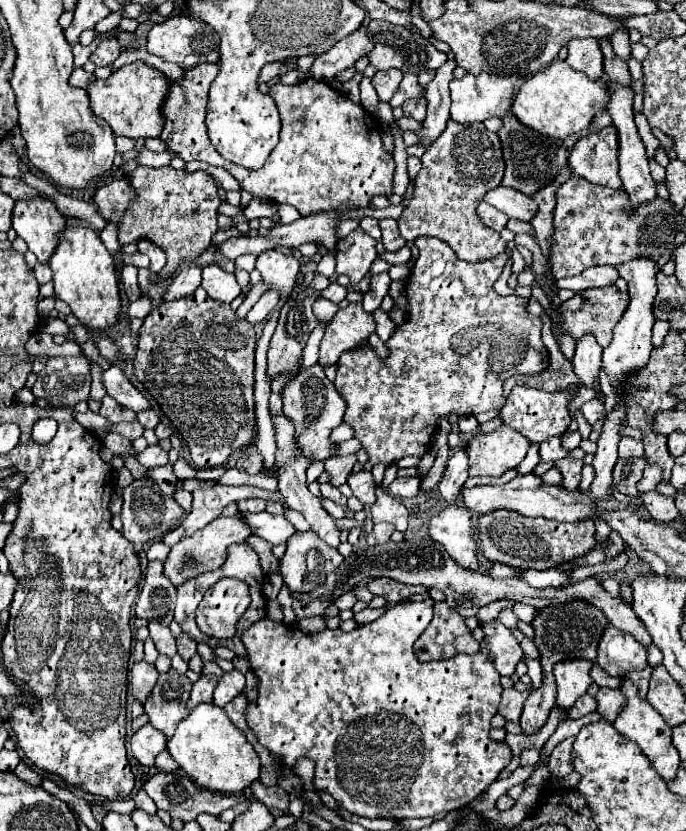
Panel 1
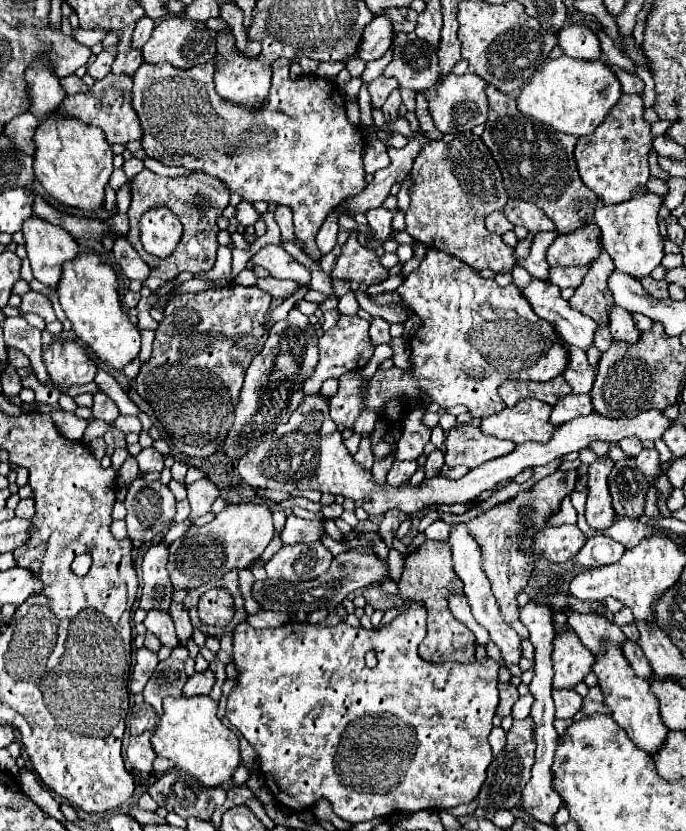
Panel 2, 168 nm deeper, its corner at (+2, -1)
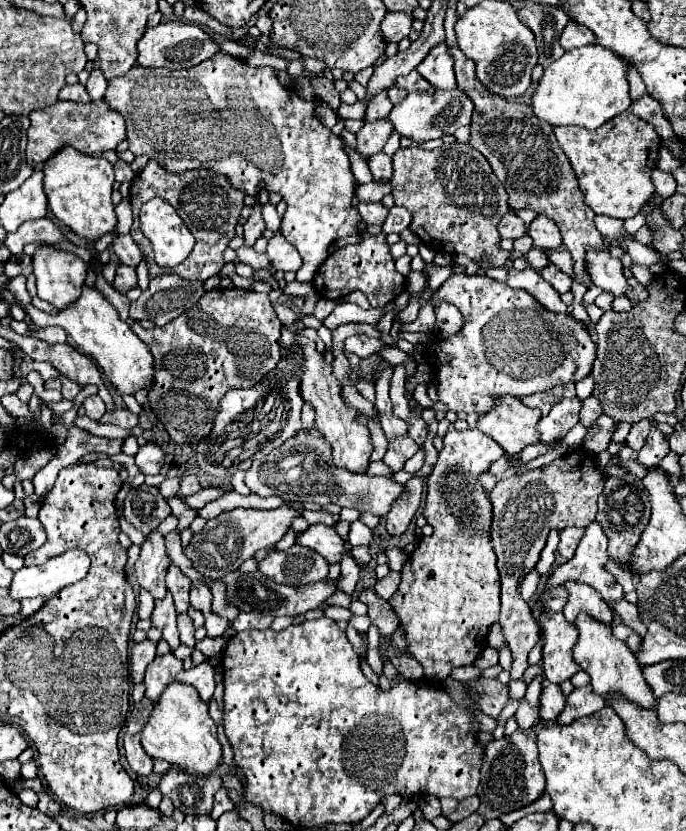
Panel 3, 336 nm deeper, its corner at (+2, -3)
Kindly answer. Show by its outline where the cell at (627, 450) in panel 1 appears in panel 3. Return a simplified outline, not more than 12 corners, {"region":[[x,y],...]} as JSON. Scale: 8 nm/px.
{"region":[[641,419],[631,427],[627,445],[639,451],[645,443],[651,419]]}

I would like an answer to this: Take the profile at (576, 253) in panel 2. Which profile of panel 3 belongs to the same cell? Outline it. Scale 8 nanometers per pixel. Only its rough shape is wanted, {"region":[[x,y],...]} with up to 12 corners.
{"region":[[529,249],[527,263],[541,271],[549,259],[539,249]]}

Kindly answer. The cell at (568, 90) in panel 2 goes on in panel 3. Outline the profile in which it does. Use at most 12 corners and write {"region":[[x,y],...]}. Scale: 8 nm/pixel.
{"region":[[597,43],[545,69],[533,113],[593,131],[629,109],[629,65]]}

